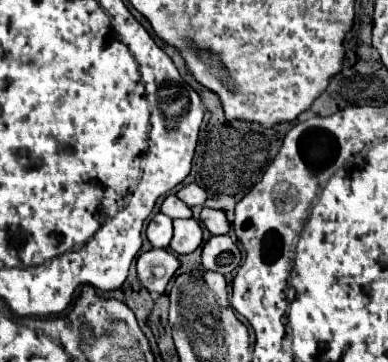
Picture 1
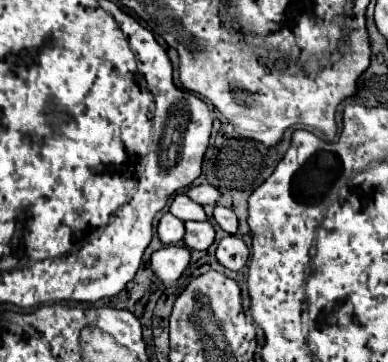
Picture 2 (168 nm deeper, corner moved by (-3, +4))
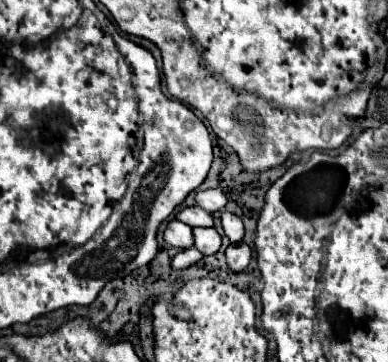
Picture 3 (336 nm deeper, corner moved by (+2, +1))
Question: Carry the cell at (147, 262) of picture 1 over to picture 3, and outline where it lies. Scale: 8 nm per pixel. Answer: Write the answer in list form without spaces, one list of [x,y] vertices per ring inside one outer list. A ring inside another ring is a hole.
[[[191,247],[191,249],[185,249],[185,251],[177,253],[175,259],[173,259],[173,263],[171,263],[171,267],[173,267],[173,269],[187,269],[187,267],[199,263],[201,259],[203,259],[203,253],[201,253],[199,249]]]

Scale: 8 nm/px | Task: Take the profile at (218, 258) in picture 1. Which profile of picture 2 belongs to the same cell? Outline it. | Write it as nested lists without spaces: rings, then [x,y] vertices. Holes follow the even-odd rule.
[[[224,236],[218,242],[216,258],[228,270],[240,270],[248,262],[248,246],[238,236]]]

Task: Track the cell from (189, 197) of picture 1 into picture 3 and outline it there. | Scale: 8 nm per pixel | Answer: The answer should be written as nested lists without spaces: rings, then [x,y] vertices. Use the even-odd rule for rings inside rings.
[[[207,189],[207,191],[197,191],[195,195],[197,199],[197,205],[203,207],[205,211],[209,213],[215,213],[215,211],[223,211],[225,205],[227,205],[227,197],[221,189]]]

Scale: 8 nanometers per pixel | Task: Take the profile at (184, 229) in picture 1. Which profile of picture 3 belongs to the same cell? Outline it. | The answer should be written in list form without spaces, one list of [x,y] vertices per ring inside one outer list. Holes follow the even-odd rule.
[[[197,227],[193,229],[195,235],[195,247],[203,253],[203,255],[215,255],[221,247],[221,235],[217,233],[217,229],[203,229]]]

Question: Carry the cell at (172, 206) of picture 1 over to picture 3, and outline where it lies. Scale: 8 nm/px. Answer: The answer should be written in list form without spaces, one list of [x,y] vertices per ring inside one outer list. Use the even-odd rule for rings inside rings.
[[[185,207],[179,215],[177,215],[177,219],[179,221],[183,221],[183,223],[187,223],[189,227],[213,227],[215,223],[213,223],[213,217],[211,217],[211,213],[207,213],[205,209],[201,209],[201,207]]]

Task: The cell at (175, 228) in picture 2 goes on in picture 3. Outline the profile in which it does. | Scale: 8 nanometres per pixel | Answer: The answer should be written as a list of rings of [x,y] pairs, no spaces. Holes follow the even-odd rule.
[[[177,219],[169,221],[167,229],[165,229],[165,243],[171,247],[179,247],[179,249],[189,249],[193,247],[195,239],[193,239],[193,229]]]

